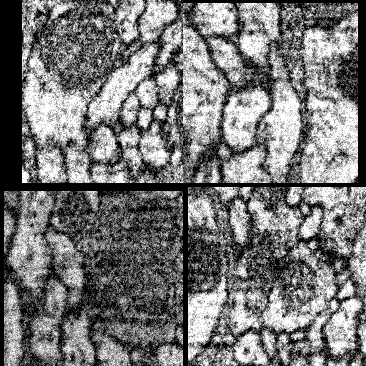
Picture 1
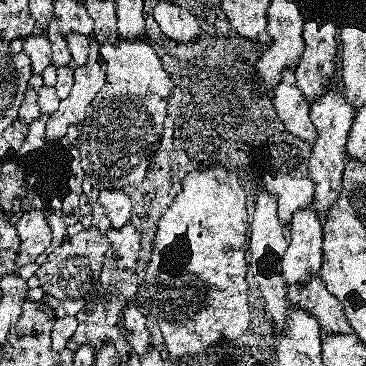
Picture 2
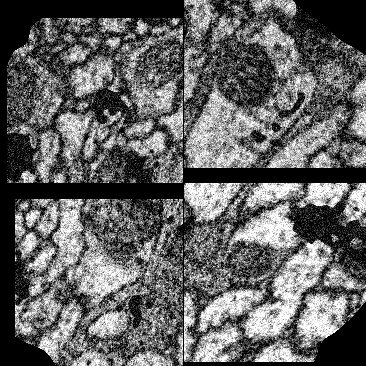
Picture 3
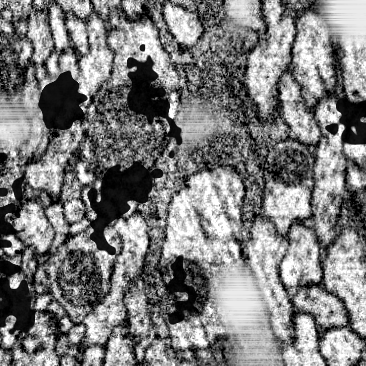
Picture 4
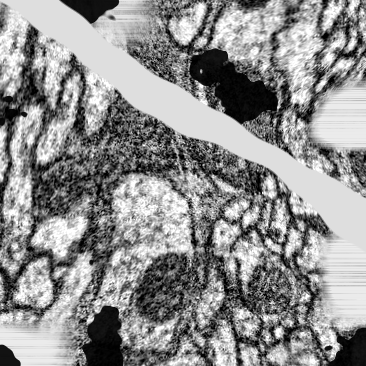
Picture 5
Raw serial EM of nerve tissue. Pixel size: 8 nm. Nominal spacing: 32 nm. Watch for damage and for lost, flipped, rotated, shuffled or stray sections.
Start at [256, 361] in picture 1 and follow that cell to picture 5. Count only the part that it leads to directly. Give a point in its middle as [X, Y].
[232, 211]

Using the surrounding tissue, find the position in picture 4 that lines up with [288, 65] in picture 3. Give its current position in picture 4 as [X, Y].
[212, 324]

